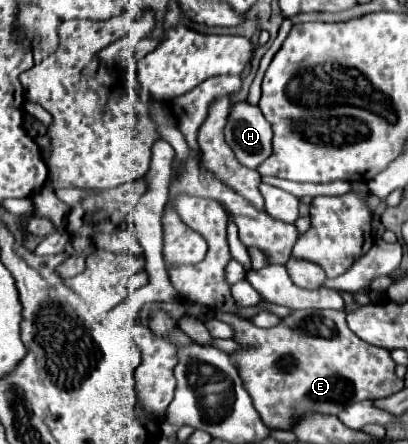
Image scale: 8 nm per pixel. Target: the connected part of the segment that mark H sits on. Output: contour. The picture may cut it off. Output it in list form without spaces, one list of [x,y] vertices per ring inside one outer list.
[[[249,101],[231,103],[225,141],[245,167],[257,169],[257,165],[271,155],[271,137],[271,125],[257,105],[251,105]]]

